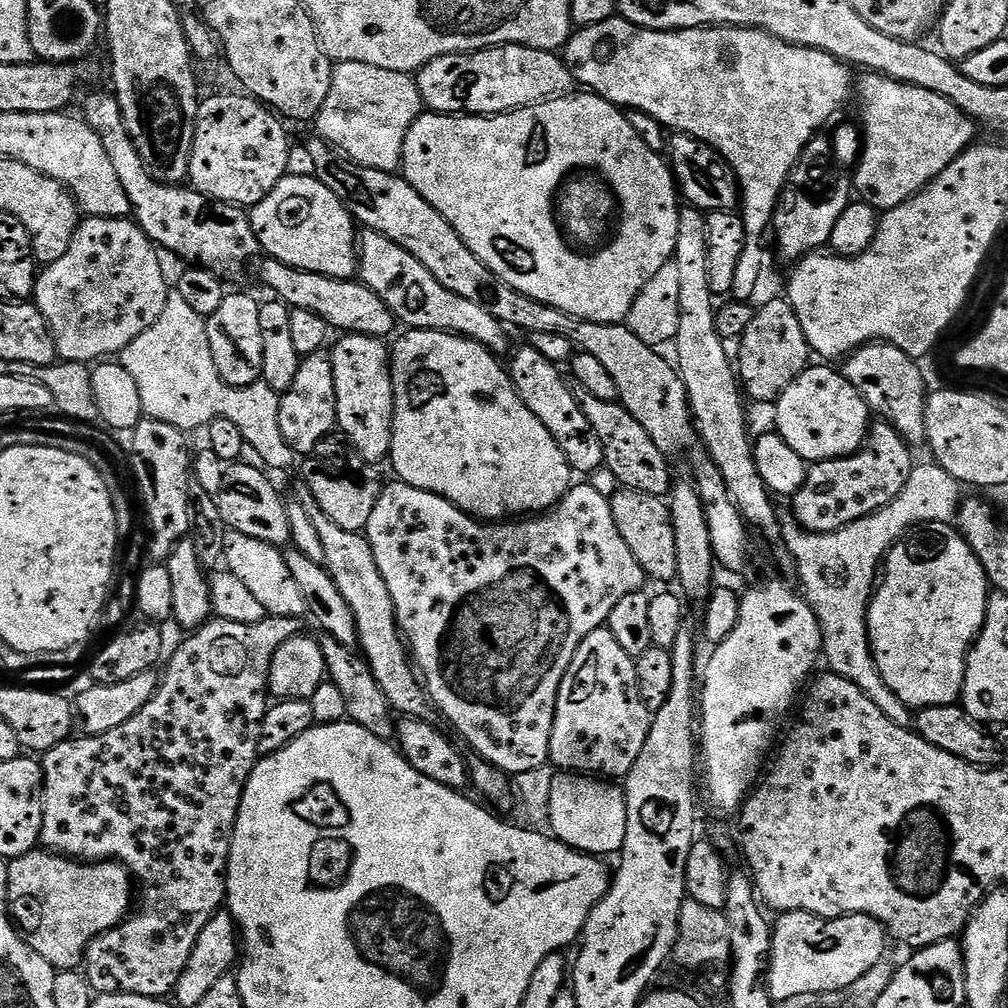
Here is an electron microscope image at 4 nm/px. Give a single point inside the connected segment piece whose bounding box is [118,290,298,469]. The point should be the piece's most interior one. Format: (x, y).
(171, 362)

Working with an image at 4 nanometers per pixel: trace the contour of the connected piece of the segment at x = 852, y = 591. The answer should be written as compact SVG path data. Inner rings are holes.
M917 463L913 467L910 478L906 478L906 486L902 486L902 494L898 494L894 502L866 518L858 518L858 522L850 522L850 526L842 526L842 530L826 534L807 532L795 516L780 517L782 544L788 547L785 548L787 555L792 557L794 576L800 579L804 587L802 595L820 623L822 660L828 663L827 671L846 678L846 682L854 682L890 722L903 728L913 727L914 712L882 682L882 674L872 656L872 644L868 641L868 606L888 551L921 524L952 524L960 511L962 485L946 474L942 466L927 463Z

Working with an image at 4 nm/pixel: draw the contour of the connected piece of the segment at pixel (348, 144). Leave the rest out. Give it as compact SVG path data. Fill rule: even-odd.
M339 62L333 67L330 94L326 94L326 102L322 102L322 110L316 116L314 127L320 131L317 132L319 139L332 145L341 156L347 156L362 166L396 172L404 159L406 134L424 111L424 100L415 79L409 73L382 70L382 66L370 66L366 62Z

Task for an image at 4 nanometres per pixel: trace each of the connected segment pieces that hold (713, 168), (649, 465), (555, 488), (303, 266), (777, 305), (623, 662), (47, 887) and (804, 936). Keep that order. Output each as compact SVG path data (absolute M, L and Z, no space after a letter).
M684 132L668 136L666 159L672 169L679 195L701 212L736 212L741 203L738 181L732 168L706 142Z
M583 390L576 392L576 400L580 403L582 414L586 414L594 434L598 434L605 465L614 474L614 478L618 478L621 489L667 497L674 483L674 475L668 469L669 457L664 456L658 446L654 446L650 434L642 430L640 423L625 410L623 404L616 400L594 398L594 394Z
M408 330L405 336L397 342L396 348L390 352L390 367L392 370L392 385L394 386L394 422L392 423L392 451L390 453L390 465L396 471L397 481L414 486L418 490L426 490L446 498L454 506L458 506L463 512L475 516L481 522L500 522L505 519L504 512L509 512L509 517L524 518L529 514L543 514L556 507L560 499L568 493L568 489L574 483L574 473L566 462L566 454L558 450L558 442L550 438L550 430L542 426L530 410L518 398L518 394L512 385L512 379L507 374L505 365L500 365L495 355L489 352L478 342L468 340L465 336L454 336L451 332L426 332L423 330Z
M315 176L282 177L278 186L250 209L250 215L261 249L271 259L298 270L326 274L335 280L357 275L358 225L338 194L326 190Z
M784 298L755 309L755 316L739 336L738 345L738 379L749 401L779 400L786 386L790 386L790 382L802 375L810 364L810 349L806 334L802 334L802 322L798 322L792 305Z
M606 626L586 634L558 690L554 730L550 734L548 755L552 768L564 774L587 774L597 778L627 777L634 762L638 762L638 754L642 754L642 746L646 746L646 734L650 734L652 714L650 710L646 710L638 694L638 674L634 657L626 654L622 646L618 646L614 634L610 634Z
M47 850L28 852L8 865L9 901L32 900L32 908L21 914L18 924L26 933L28 945L57 970L72 970L81 963L84 949L106 930L116 928L129 915L134 904L134 881L131 872L115 860L81 862Z
M782 912L772 924L772 954L766 968L766 987L773 1001L782 1001L798 994L814 994L840 991L866 974L889 950L890 937L884 927L874 918L854 914L827 920L809 912Z

